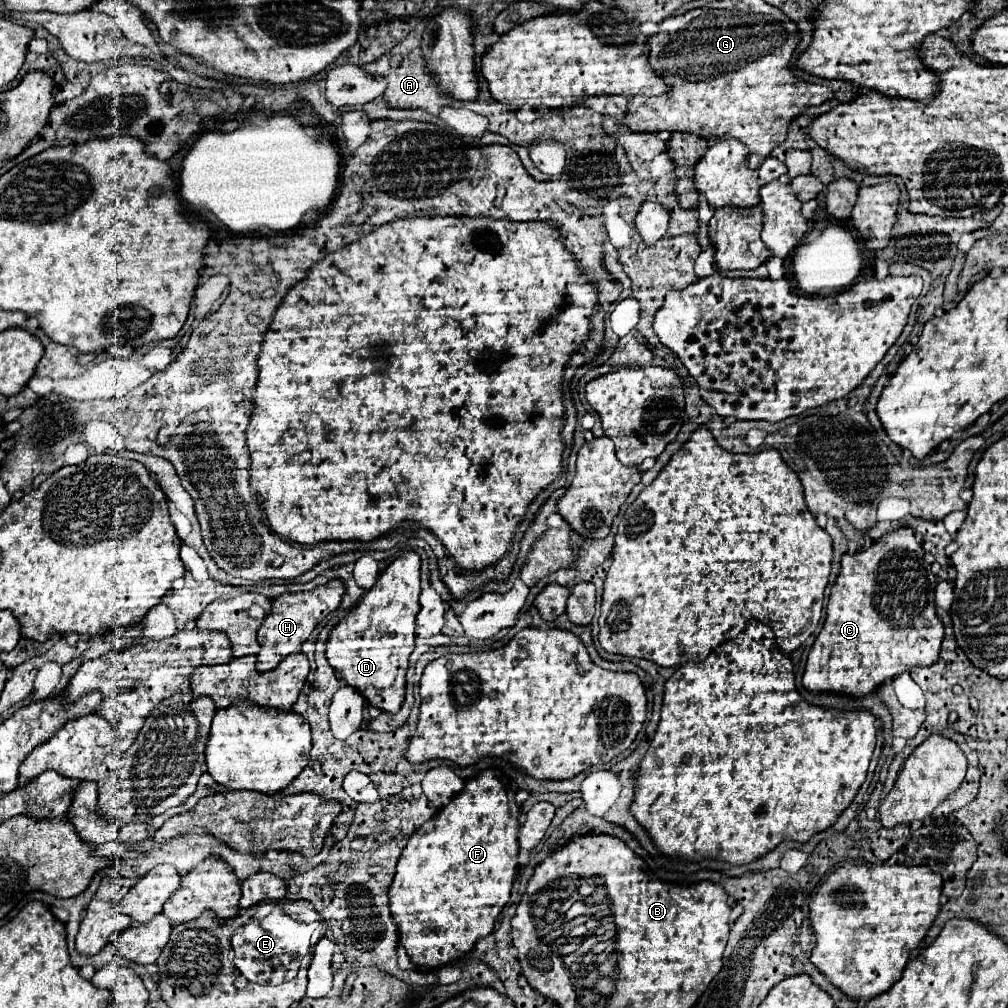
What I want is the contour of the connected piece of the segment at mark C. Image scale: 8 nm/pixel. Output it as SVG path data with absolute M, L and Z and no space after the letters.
M910 527L886 533L872 547L862 549L854 555L846 553L842 557L840 577L830 591L824 627L810 649L802 685L810 693L834 691L848 697L864 697L876 691L884 681L894 679L904 671L912 671L912 667L928 667L936 663L936 659L940 657L944 627L936 613L934 589L936 575L930 571L922 543L916 539Z

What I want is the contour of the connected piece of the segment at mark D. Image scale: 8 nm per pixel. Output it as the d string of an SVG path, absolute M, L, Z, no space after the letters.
M410 551L410 553L404 553L398 561L394 561L378 577L376 585L356 603L352 611L346 613L346 617L330 631L326 641L326 659L330 667L340 673L340 679L346 685L354 687L368 701L368 705L386 713L400 711L404 703L408 657L412 655L414 641L416 641L414 621L420 611L418 595L420 595L420 557L414 551Z

